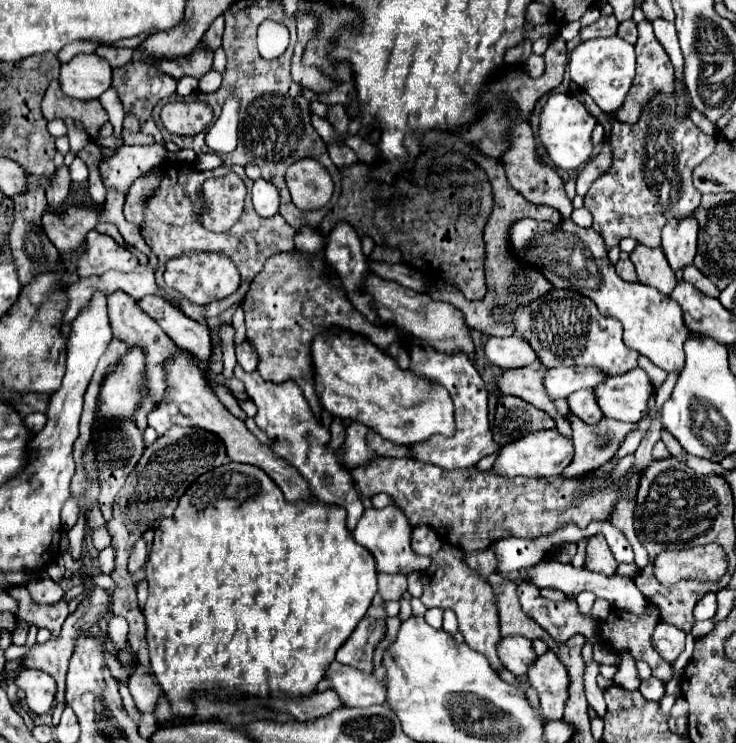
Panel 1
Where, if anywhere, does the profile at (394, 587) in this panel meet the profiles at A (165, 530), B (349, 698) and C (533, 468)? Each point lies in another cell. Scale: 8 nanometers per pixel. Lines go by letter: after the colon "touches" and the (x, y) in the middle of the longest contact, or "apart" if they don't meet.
A: touches (376, 582)
B: apart
C: apart

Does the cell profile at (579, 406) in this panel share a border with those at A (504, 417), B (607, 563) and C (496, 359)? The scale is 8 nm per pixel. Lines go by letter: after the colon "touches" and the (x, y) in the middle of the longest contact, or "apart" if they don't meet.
A: apart
B: apart
C: apart

